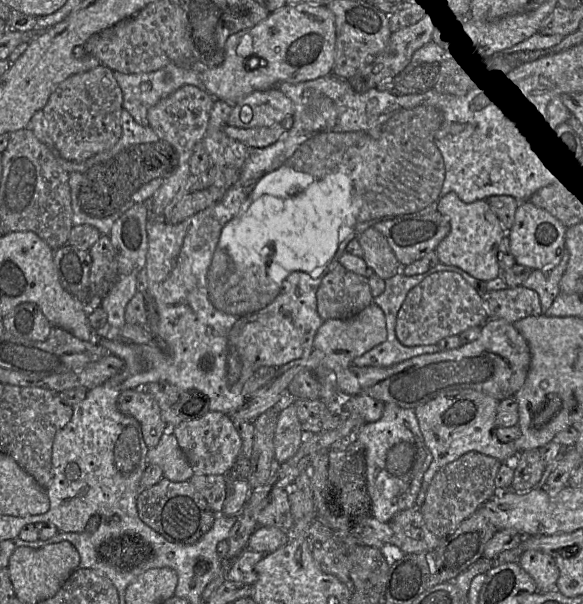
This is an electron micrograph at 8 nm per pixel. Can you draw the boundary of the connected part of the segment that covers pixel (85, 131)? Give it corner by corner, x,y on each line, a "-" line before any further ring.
104,65
70,75
53,90
42,110
49,136
61,157
69,161
83,161
95,154
108,150
117,143
122,135
123,93
113,71

